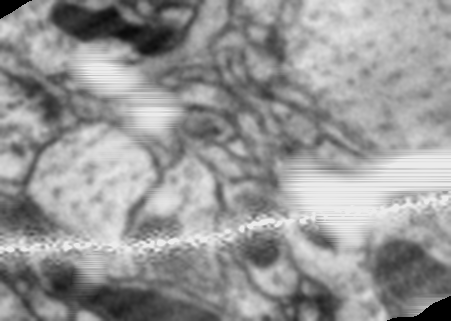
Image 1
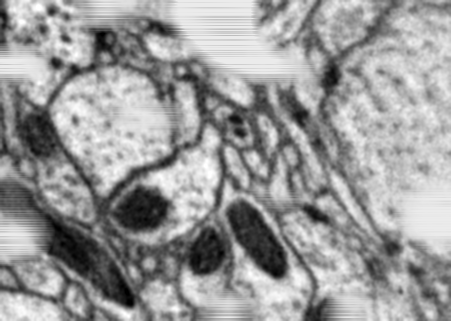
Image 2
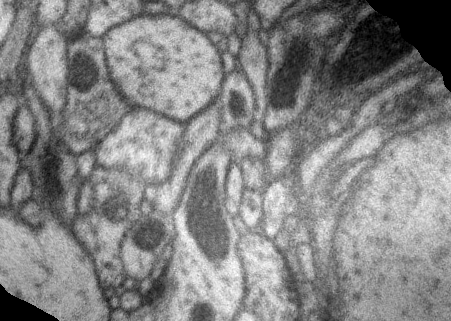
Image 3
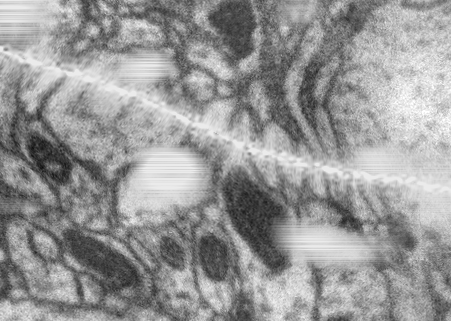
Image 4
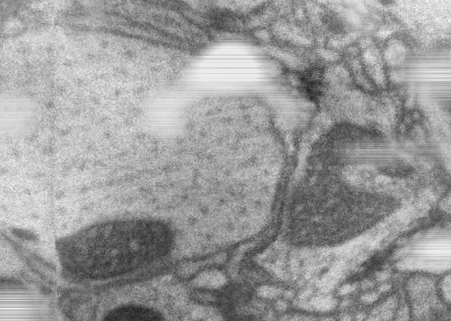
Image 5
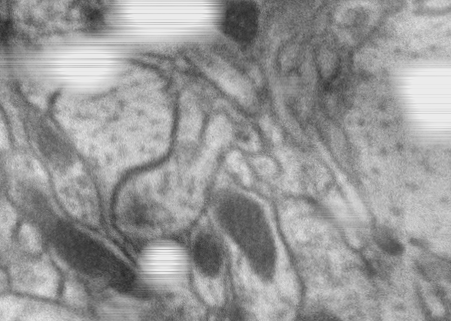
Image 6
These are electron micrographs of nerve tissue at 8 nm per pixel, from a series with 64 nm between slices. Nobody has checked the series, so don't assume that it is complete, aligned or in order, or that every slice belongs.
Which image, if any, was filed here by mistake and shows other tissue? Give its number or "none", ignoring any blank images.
5

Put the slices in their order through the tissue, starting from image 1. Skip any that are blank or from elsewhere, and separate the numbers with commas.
1, 2, 6, 4, 3

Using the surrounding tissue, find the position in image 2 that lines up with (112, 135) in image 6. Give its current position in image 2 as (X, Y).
(111, 139)

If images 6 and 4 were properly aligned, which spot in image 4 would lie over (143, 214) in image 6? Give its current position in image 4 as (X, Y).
(143, 205)

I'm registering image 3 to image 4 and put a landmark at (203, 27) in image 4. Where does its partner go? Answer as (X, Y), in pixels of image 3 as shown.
(273, 42)

